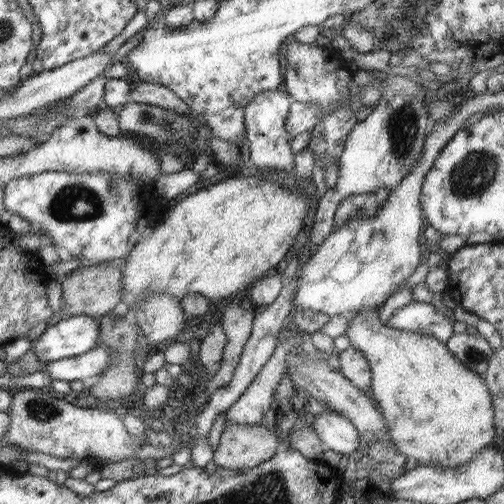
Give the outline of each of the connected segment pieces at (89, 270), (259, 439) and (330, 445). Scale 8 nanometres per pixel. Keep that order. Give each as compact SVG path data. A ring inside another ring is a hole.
M100 263L96 266L80 266L64 277L63 298L66 300L66 307L60 312L53 313L49 318L49 324L56 324L59 320L76 315L100 317L112 311L123 302L122 270L110 266L108 263Z
M230 423L223 431L213 454L218 467L242 473L270 460L281 448L282 440L261 424Z
M323 410L313 419L316 435L326 449L348 456L359 446L357 428L342 414L335 410Z

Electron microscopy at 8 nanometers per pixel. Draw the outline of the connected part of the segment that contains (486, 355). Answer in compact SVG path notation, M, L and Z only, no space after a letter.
M464 331L463 333L453 333L445 343L460 363L483 376L489 360L494 354L486 337L480 335L478 331L471 334Z

